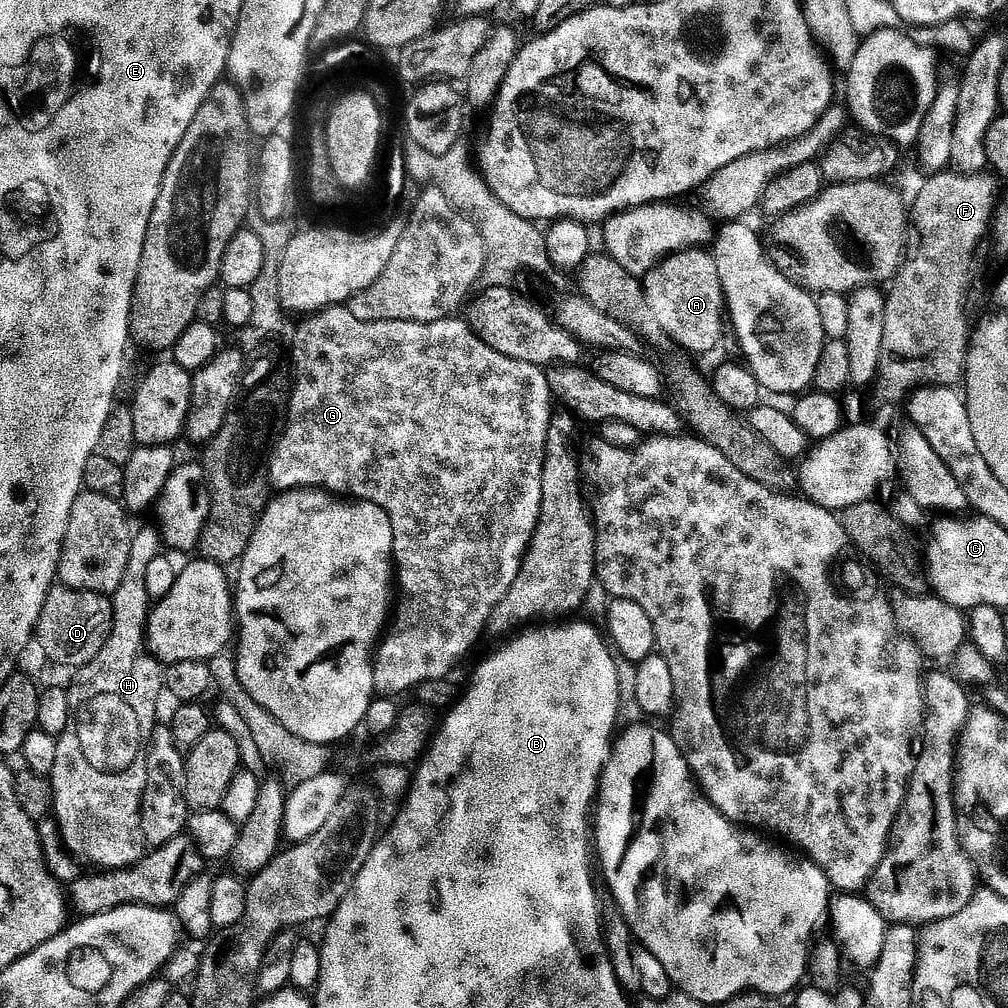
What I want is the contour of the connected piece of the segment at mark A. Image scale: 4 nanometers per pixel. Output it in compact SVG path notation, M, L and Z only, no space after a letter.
M685 250L674 254L663 264L647 273L646 284L648 301L656 311L656 317L664 328L664 333L669 341L681 344L683 351L712 352L720 344L720 339L726 332L726 299L723 278L720 276L720 267L716 264L716 257L708 250Z

